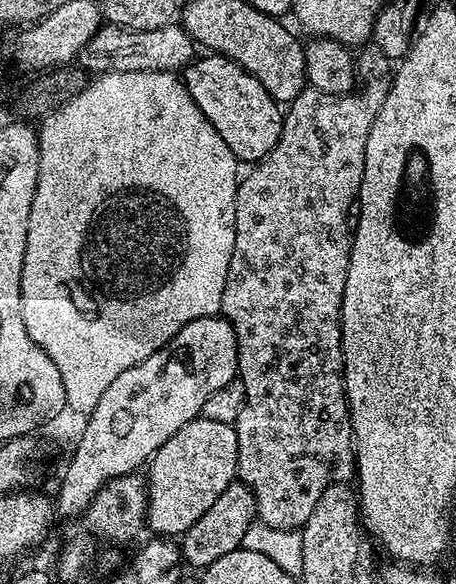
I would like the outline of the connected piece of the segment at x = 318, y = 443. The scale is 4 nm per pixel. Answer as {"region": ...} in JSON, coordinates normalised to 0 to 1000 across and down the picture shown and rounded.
{"region":[[[811,75],[800,80],[781,99],[781,120],[789,128],[789,139],[783,142],[781,152],[763,161],[721,161],[719,158],[702,158],[686,151],[673,151],[658,158],[658,164],[649,164],[645,175],[634,176],[625,183],[623,200],[618,204],[618,231],[614,240],[596,253],[596,260],[586,264],[572,277],[564,279],[555,288],[537,293],[535,303],[524,310],[522,327],[518,329],[518,418],[509,425],[509,452],[500,452],[500,479],[491,486],[491,507],[487,509],[485,543],[509,555],[509,562],[518,568],[518,589],[522,591],[522,647],[535,658],[539,666],[539,683],[526,699],[526,712],[520,723],[511,724],[513,738],[518,740],[518,753],[522,755],[522,808],[518,813],[520,824],[531,825],[550,839],[553,849],[559,851],[561,884],[568,892],[588,897],[592,904],[612,904],[621,908],[654,908],[671,899],[678,884],[684,884],[684,875],[693,872],[693,861],[702,858],[702,849],[711,849],[711,836],[719,836],[739,825],[765,827],[781,812],[781,779],[776,776],[776,735],[768,724],[768,693],[759,690],[759,632],[754,630],[754,616],[750,615],[750,515],[754,514],[754,479],[763,479],[763,452],[768,450],[768,418],[772,413],[772,354],[783,348],[785,330],[789,329],[789,315],[798,308],[798,274],[803,272],[803,255],[807,253],[807,226],[816,226],[816,212],[829,197],[829,187],[842,178],[842,171],[855,156],[855,142],[860,139],[860,106],[857,101],[844,99],[840,92]]]}

